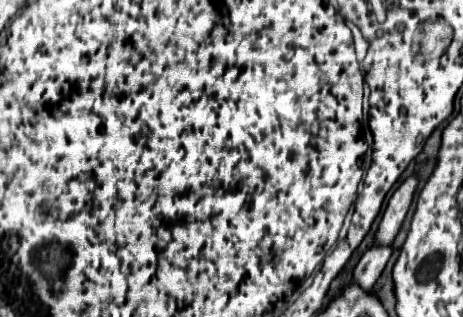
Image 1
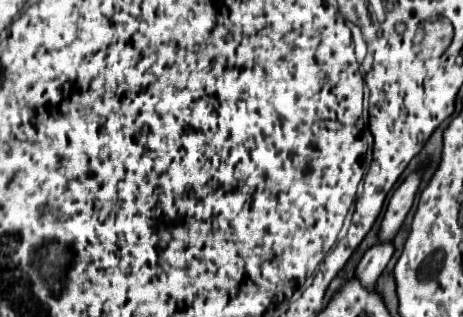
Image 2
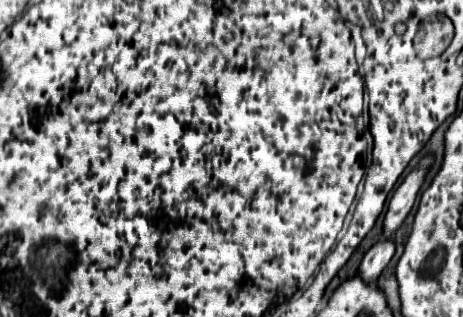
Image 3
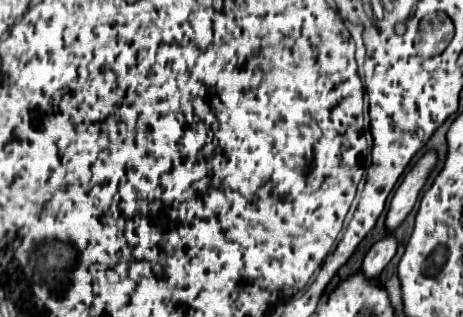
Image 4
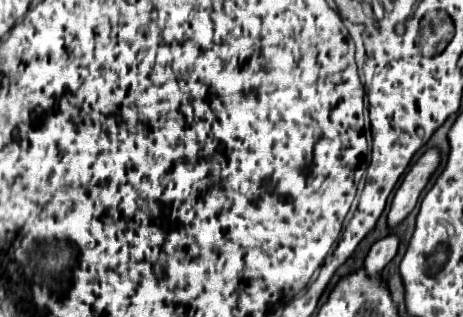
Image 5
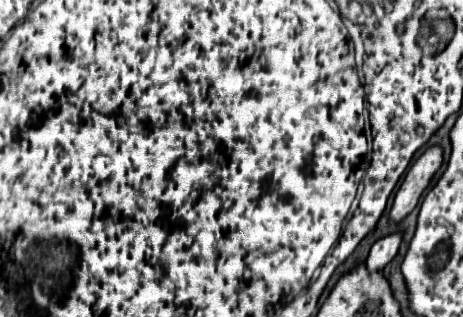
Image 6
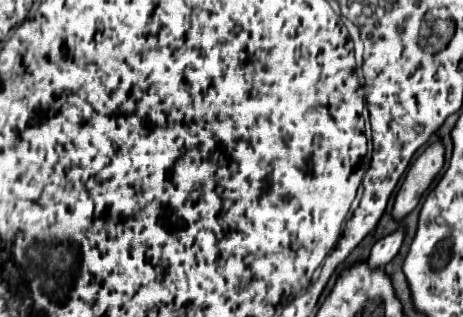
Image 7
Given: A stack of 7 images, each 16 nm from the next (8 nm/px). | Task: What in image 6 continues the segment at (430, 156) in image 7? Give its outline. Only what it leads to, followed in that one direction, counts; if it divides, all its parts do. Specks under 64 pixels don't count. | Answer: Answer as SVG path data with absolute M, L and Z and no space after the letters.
M438 146L428 148L408 170L408 174L404 176L404 182L400 184L394 202L392 202L392 210L390 210L390 222L398 224L402 222L418 204L420 194L424 192L424 188L428 186L430 178L436 174L436 170L442 164L442 150Z

